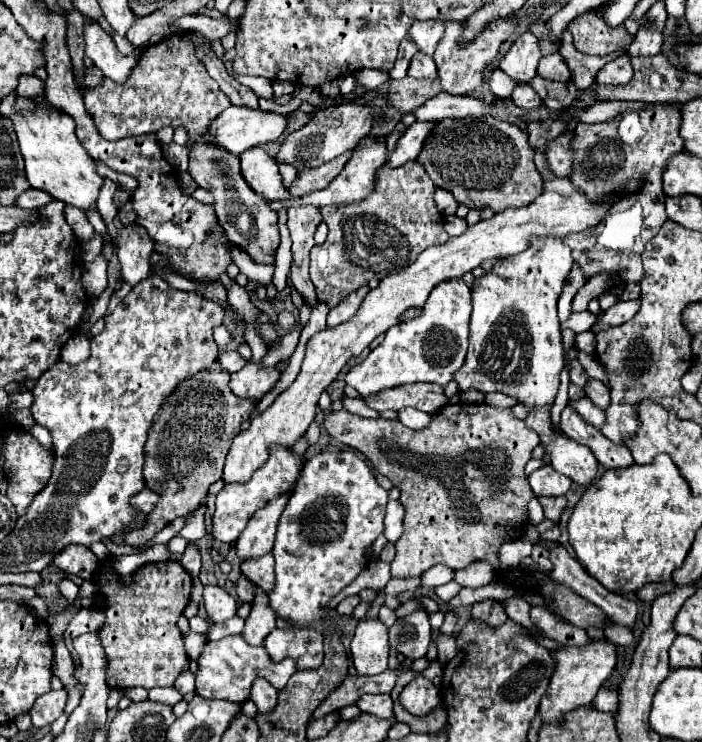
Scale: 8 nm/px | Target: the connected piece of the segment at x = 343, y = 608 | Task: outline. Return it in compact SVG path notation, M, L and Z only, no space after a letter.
M348 596L348 598L344 598L344 600L336 606L336 612L338 612L338 614L344 614L344 616L350 616L352 610L354 610L354 606L356 606L358 602L360 602L358 596Z

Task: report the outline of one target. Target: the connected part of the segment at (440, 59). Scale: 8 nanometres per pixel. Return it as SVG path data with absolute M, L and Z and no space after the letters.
M510 14L506 18L492 20L482 32L478 32L476 38L472 38L468 42L462 42L464 22L444 20L444 36L438 42L438 48L434 52L434 62L436 62L436 68L438 68L438 78L440 78L440 84L442 84L444 92L448 92L448 94L470 94L478 86L482 86L488 66L494 62L502 42L508 40L516 32L516 26L518 26L516 16Z

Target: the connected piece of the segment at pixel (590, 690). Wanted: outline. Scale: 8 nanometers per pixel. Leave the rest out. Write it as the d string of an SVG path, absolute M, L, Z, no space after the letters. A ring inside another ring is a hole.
M590 642L584 648L570 646L562 650L554 650L554 658L558 662L556 672L550 680L550 686L540 702L540 718L544 724L560 724L562 716L566 712L572 712L574 708L586 708L592 704L594 696L598 694L602 682L610 676L610 672L616 666L616 652L612 642Z

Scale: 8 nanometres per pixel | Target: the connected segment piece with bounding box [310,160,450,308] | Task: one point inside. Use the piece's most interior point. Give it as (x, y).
(400, 219)

